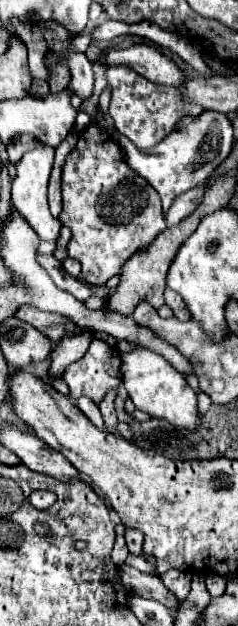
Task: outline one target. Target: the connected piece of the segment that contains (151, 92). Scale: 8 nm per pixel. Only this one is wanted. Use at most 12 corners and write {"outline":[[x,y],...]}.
{"outline":[[128,66],[108,68],[108,112],[140,150],[202,106]]}

